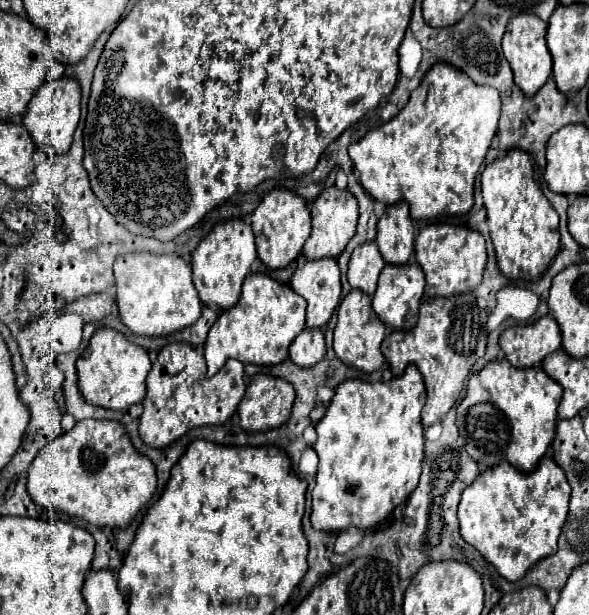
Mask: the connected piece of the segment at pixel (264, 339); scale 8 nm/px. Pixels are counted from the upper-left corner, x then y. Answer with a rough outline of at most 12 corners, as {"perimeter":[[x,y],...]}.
{"perimeter":[[248,275],[204,343],[206,377],[228,359],[278,365],[304,299]]}

